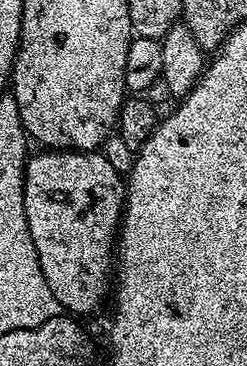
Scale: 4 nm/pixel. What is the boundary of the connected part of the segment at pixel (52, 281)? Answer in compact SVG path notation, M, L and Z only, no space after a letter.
M40 150L40 153L29 155L25 166L24 166L24 205L26 206L26 222L30 226L30 238L34 238L34 250L38 250L38 262L42 266L42 274L46 274L46 282L50 286L50 290L54 294L54 298L56 301L60 303L61 309L67 310L69 313L72 314L80 314L76 312L92 312L95 310L96 307L99 306L100 303L104 300L104 295L109 295L110 292L110 284L108 288L108 276L109 280L110 277L113 275L114 272L114 253L117 251L118 248L118 233L120 231L120 225L124 219L124 198L126 195L126 180L121 173L116 172L114 166L110 164L107 160L105 153L103 151L97 150L94 152L73 152L71 150Z

